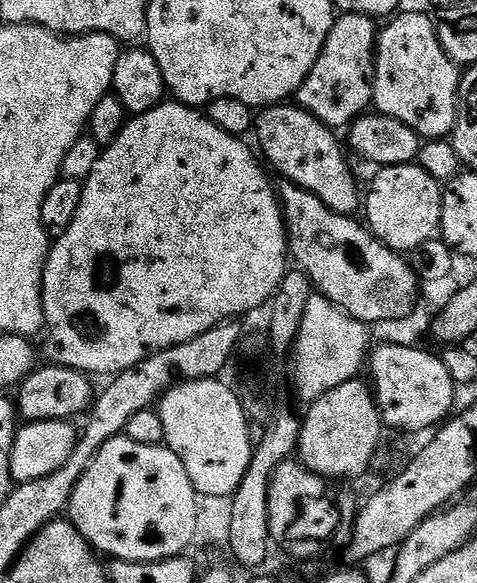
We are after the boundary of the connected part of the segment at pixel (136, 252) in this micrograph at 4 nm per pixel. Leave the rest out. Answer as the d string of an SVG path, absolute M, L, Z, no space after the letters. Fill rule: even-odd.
M168 100L159 106L155 106L150 112L135 115L131 120L125 122L118 140L114 140L111 144L101 149L100 159L94 168L94 172L90 172L90 176L85 178L82 183L84 191L82 192L82 200L78 204L78 216L74 216L74 224L70 224L70 228L66 228L64 233L51 243L48 259L46 260L46 268L44 269L44 321L47 333L52 333L52 342L56 345L57 352L60 353L60 358L58 358L59 365L81 370L83 374L89 376L97 376L96 374L115 376L121 374L124 370L134 368L142 360L146 360L150 352L174 348L178 344L186 344L186 340L194 340L194 336L202 336L202 332L210 332L210 328L214 328L218 324L243 319L243 314L248 314L251 310L258 309L259 306L267 307L271 303L273 296L276 294L276 289L282 284L285 274L290 269L288 231L284 224L284 212L280 205L277 191L274 189L274 186L268 183L268 178L264 175L265 167L262 165L261 159L254 153L253 147L251 145L248 147L246 143L247 141L222 132L222 128L218 128L218 124L211 122L199 109L183 106L181 102L175 100Z

